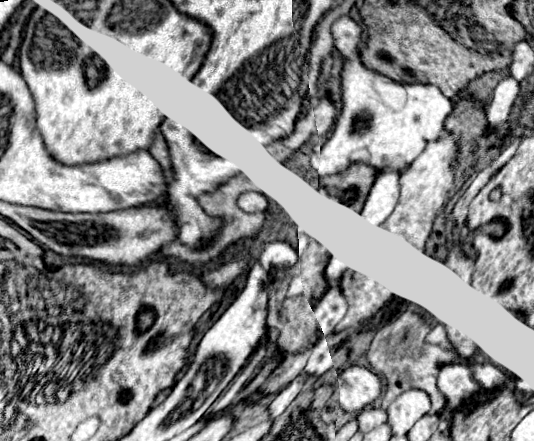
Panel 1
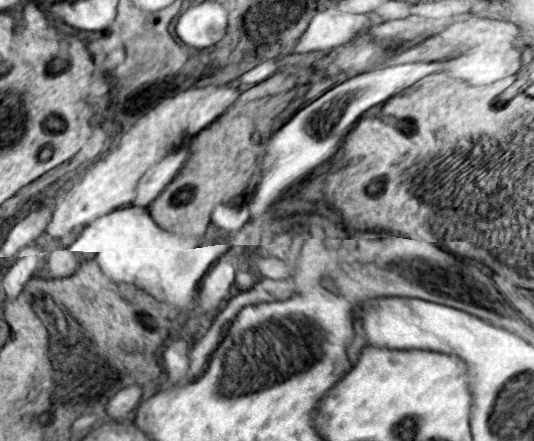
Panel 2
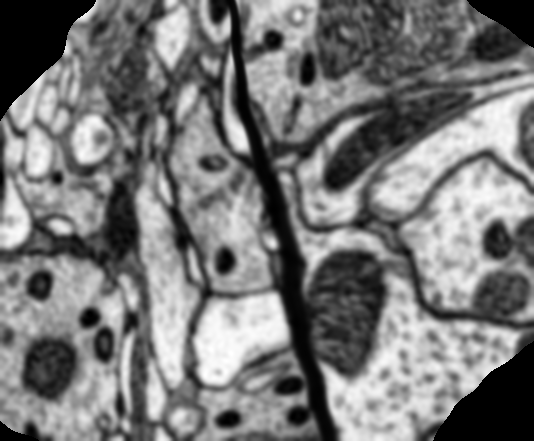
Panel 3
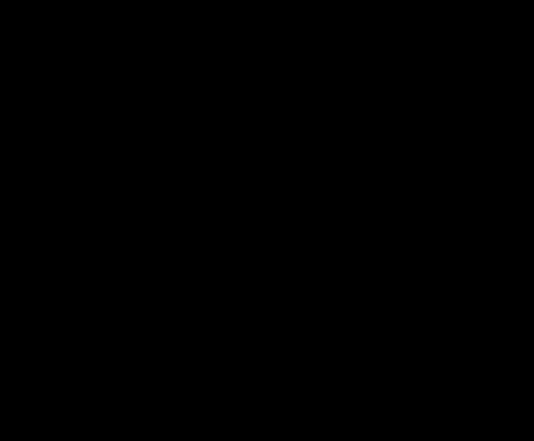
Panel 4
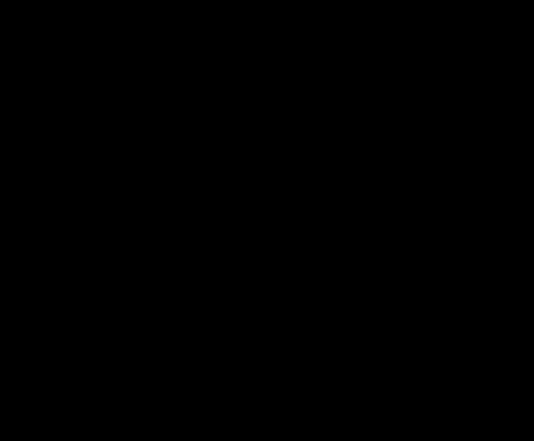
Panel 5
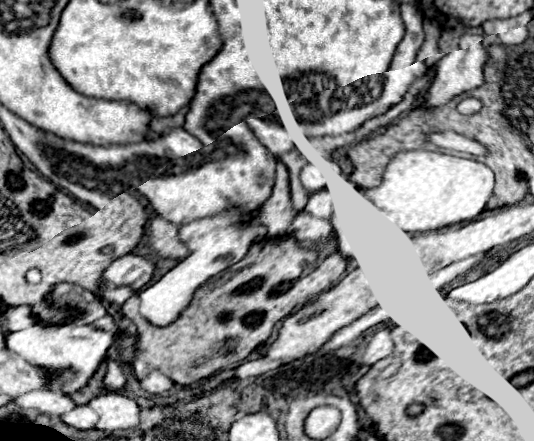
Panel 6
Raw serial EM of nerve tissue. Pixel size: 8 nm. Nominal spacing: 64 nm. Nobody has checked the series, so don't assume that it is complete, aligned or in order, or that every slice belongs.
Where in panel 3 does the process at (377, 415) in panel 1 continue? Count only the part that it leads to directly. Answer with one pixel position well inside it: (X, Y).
(62, 123)

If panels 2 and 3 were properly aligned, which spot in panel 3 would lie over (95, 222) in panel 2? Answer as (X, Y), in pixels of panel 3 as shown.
(192, 344)

